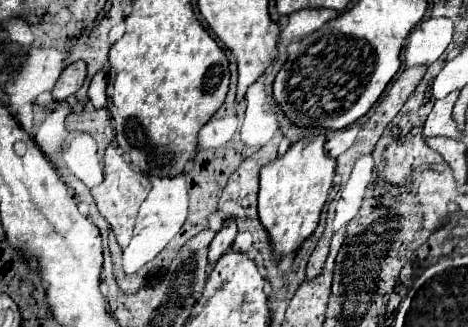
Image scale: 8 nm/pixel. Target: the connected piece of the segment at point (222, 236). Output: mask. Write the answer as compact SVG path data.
M226 219L222 229L216 233L214 241L210 243L210 253L208 253L208 261L216 263L222 255L228 253L228 249L232 247L236 239L236 221L234 219Z

